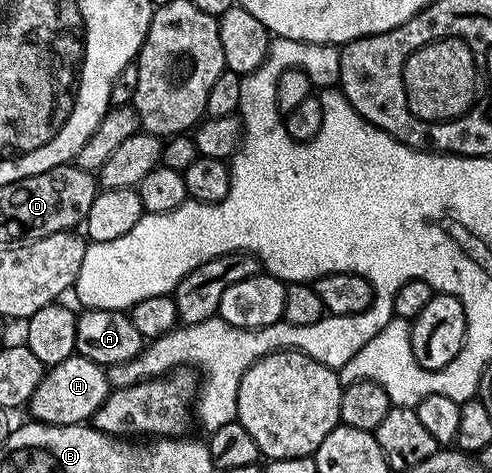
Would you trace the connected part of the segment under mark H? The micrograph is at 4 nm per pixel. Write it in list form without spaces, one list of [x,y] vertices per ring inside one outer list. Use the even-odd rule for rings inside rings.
[[[73,354],[66,362],[53,364],[45,371],[26,408],[32,411],[31,419],[42,424],[83,424],[91,421],[92,415],[104,405],[109,391],[107,371],[85,356]]]

